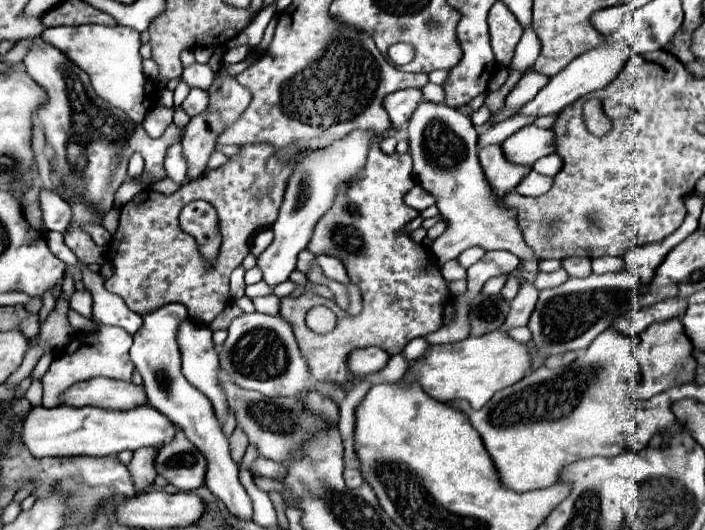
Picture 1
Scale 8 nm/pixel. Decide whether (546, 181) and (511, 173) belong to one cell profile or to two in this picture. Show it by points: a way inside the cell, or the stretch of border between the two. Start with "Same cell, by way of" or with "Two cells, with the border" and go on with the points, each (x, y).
Two cells, with the border (515, 191), (516, 186), (518, 186), (518, 184), (520, 184), (520, 182), (522, 182), (522, 180), (532, 170)

